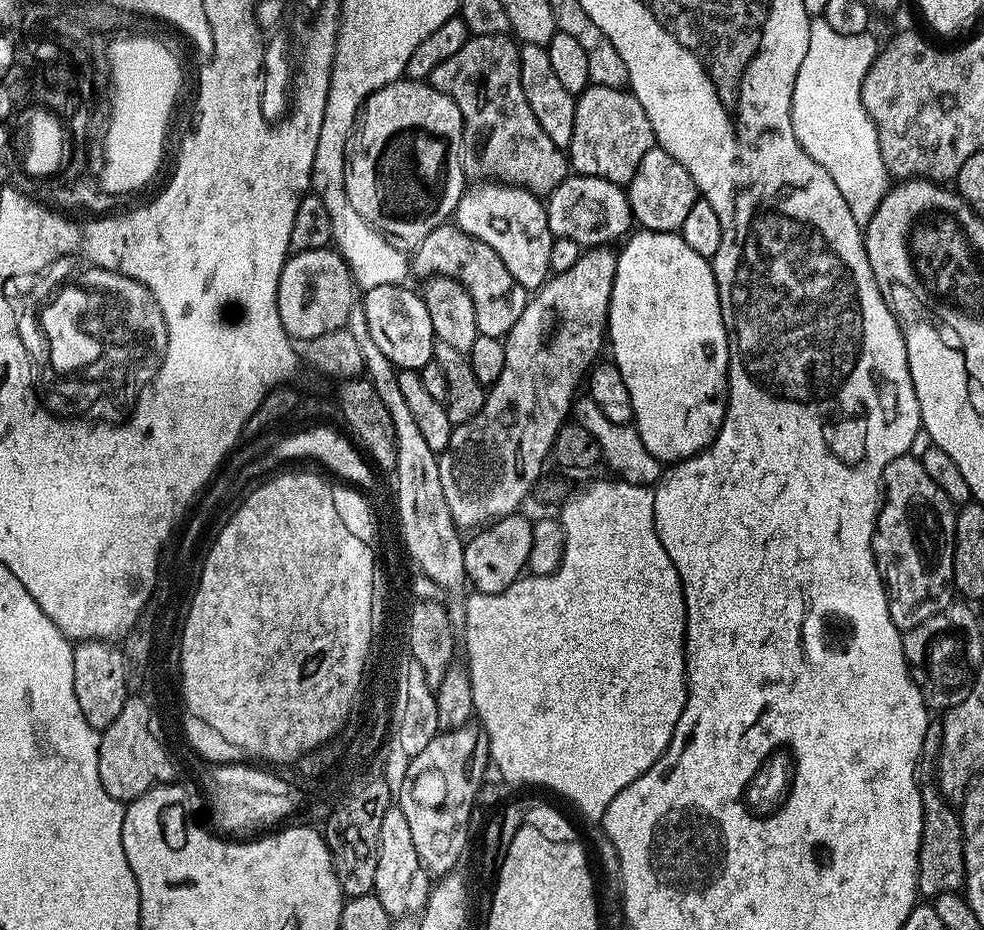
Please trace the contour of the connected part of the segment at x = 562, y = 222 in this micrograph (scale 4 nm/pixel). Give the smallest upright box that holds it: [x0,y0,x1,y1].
[544,176,634,250]

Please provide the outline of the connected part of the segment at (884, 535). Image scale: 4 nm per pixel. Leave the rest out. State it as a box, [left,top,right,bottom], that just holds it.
[872,455,956,628]

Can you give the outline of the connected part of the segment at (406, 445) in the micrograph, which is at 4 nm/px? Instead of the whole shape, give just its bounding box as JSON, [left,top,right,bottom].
[346,306,465,593]

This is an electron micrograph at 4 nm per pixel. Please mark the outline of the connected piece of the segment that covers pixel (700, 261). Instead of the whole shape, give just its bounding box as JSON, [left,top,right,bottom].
[607,230,728,462]

